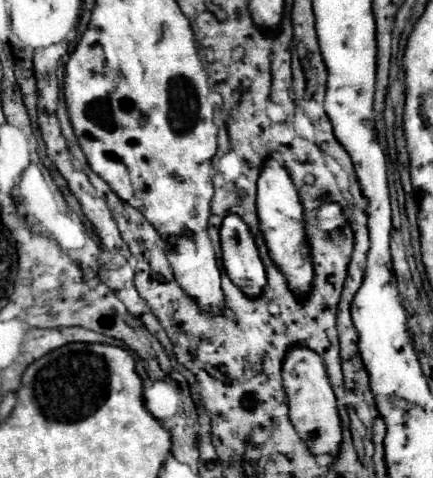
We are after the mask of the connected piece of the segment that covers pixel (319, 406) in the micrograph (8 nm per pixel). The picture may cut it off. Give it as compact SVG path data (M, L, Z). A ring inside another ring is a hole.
M291 346L283 358L283 388L287 394L289 416L299 438L313 454L337 454L341 444L341 422L337 414L335 394L327 380L323 358L307 346Z

